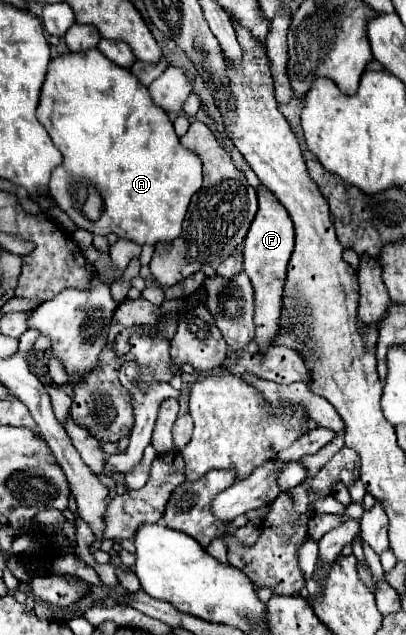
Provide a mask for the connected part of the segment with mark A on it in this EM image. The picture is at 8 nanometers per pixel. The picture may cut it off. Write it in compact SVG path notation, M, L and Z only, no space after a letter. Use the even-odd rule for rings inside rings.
M92 48L84 50L84 54L66 52L52 58L40 94L42 96L36 110L38 120L50 134L54 146L62 152L62 164L52 170L50 194L56 204L74 220L74 224L92 234L108 236L114 232L120 238L128 238L140 244L172 242L178 238L190 198L202 186L202 162L196 154L180 146L180 138L176 136L168 114L164 114L164 110L152 102L148 88L140 84L140 80L128 68L108 62L100 50ZM78 186L94 186L100 192L100 220L94 222L84 216L84 192L80 192Z

